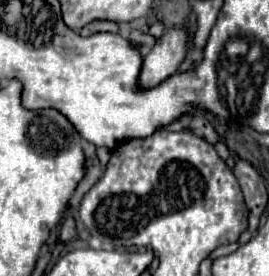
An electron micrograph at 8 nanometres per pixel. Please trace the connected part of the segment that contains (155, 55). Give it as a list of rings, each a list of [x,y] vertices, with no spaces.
[[[182,28],[166,30],[162,38],[158,38],[152,50],[146,54],[138,76],[138,86],[148,90],[158,86],[166,78],[174,76],[186,56],[186,42],[188,42],[186,30]]]

